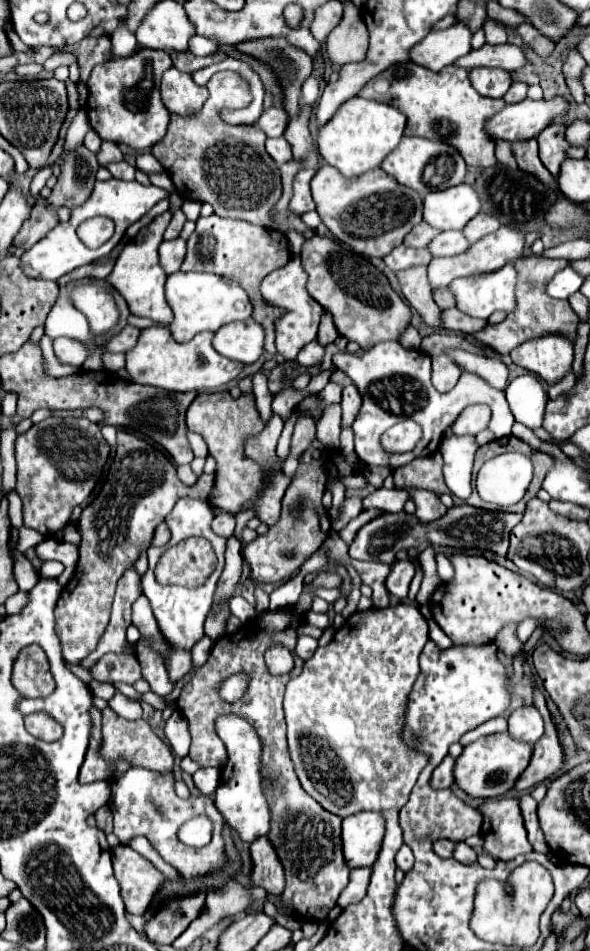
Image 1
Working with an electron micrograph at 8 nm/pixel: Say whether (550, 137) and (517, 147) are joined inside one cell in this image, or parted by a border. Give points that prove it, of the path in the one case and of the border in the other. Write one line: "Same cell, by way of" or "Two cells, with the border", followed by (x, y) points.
Two cells, with the border (536, 137), (539, 158), (545, 165), (545, 168), (556, 177)

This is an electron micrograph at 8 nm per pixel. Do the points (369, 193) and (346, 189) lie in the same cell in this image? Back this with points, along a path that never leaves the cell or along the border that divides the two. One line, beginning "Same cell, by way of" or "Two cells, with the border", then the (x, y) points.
Same cell, by way of (358, 194)

